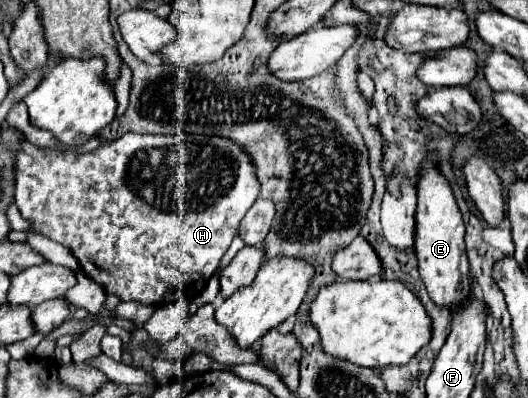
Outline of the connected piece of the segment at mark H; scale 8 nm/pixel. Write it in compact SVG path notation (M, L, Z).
M134 134L104 142L90 154L48 152L30 142L18 152L16 206L46 238L70 248L82 270L120 300L164 306L198 296L238 234L242 216L258 200L260 182L248 150L222 136Z

